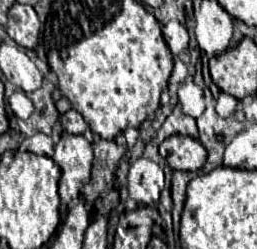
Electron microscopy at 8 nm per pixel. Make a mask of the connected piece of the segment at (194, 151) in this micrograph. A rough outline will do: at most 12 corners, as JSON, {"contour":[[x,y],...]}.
{"contour":[[190,135],[162,141],[160,155],[172,169],[198,171],[204,145]]}

